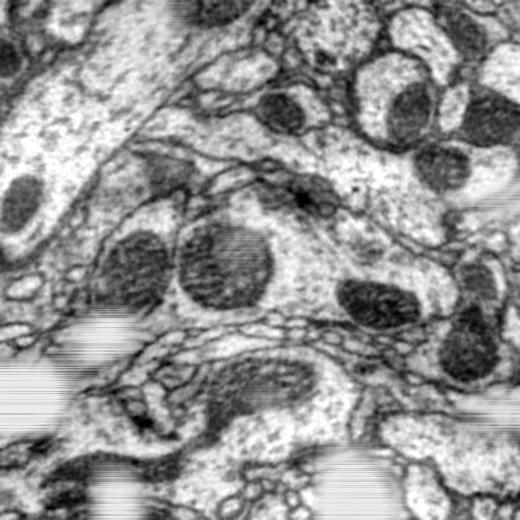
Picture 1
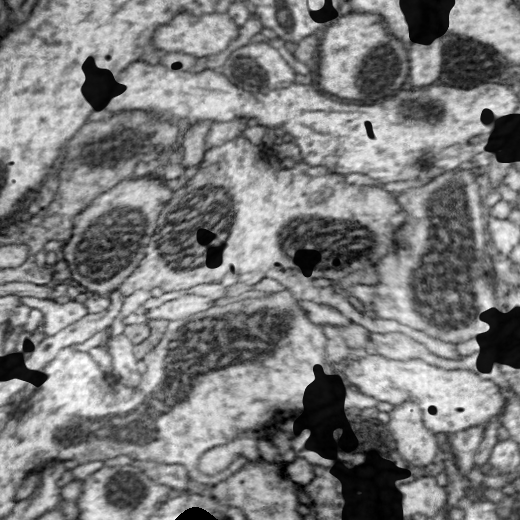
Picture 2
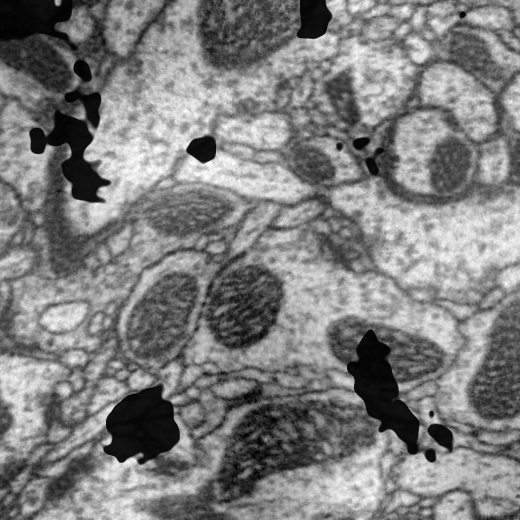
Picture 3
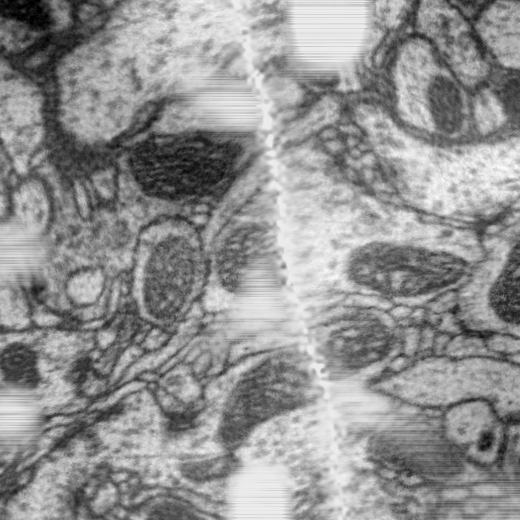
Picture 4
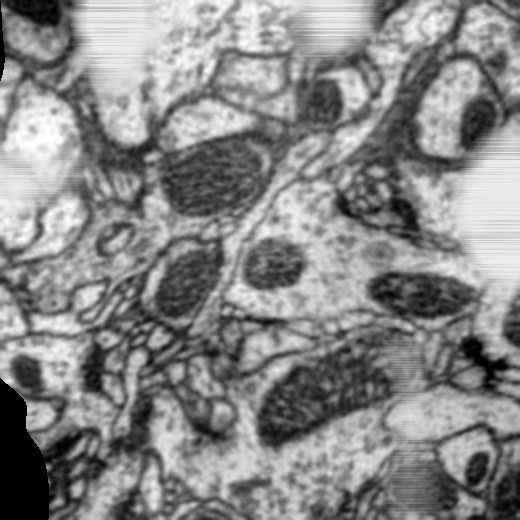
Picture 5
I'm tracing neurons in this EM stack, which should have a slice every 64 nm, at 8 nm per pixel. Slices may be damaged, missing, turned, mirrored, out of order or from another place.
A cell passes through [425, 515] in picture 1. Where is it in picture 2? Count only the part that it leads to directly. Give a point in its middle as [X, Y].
[416, 444]

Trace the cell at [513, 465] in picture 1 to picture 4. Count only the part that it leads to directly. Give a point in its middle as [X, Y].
[514, 392]

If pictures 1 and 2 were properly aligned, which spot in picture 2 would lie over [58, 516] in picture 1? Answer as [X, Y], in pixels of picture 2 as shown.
[30, 486]

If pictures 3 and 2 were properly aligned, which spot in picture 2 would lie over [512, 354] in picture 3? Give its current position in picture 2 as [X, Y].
[452, 232]

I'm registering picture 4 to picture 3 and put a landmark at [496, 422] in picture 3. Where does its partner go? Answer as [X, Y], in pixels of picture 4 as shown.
[515, 330]

